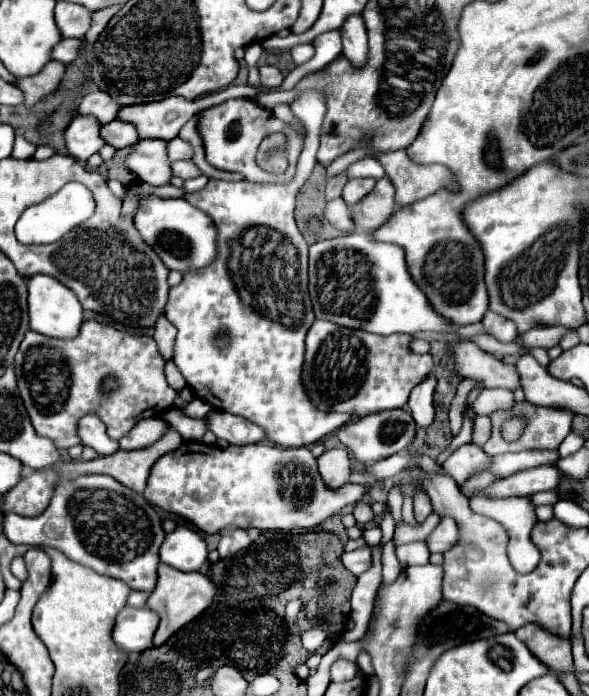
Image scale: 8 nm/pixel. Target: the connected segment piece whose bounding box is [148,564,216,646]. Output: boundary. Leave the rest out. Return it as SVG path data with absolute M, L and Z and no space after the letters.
M160 564L158 566L158 584L148 598L148 608L160 614L160 626L156 630L154 644L162 646L174 632L178 632L182 626L196 620L200 614L204 614L208 610L210 602L214 600L214 596L216 596L216 584L208 576L204 576L200 572L180 572L172 566Z

